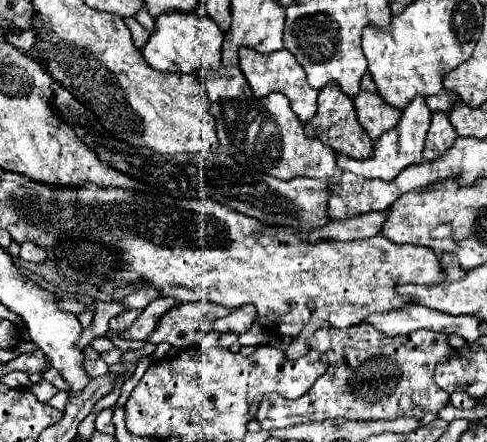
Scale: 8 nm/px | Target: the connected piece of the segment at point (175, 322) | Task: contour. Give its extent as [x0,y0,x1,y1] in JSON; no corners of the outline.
[148,300,228,350]

